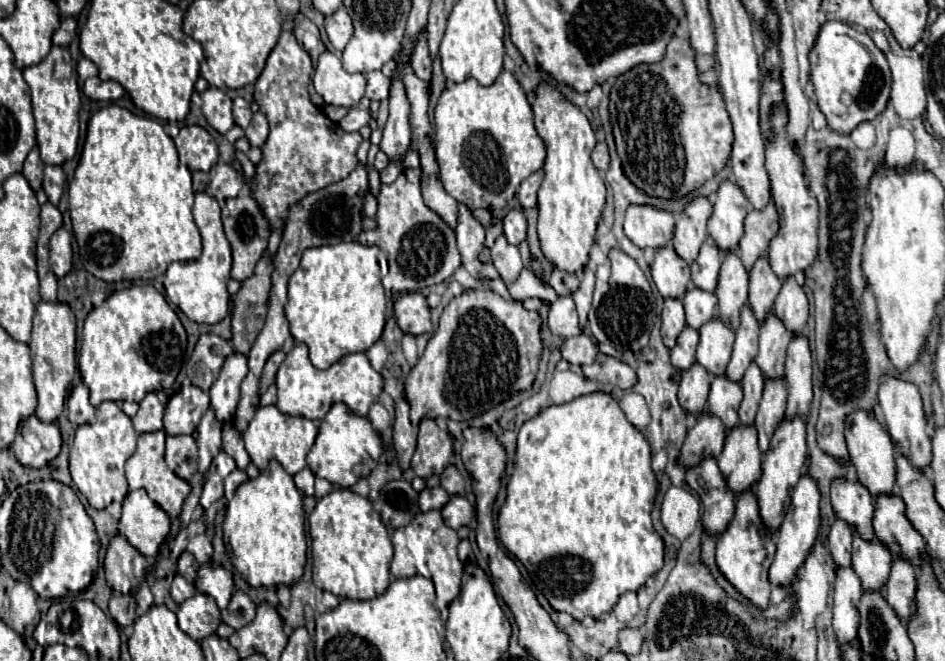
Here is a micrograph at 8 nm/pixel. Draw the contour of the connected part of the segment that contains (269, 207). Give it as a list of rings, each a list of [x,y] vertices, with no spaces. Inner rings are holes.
[[[284,29],[276,47],[270,51],[264,71],[256,81],[254,101],[270,123],[270,135],[264,143],[264,159],[256,165],[256,181],[252,197],[262,207],[270,227],[284,227],[290,205],[304,195],[346,179],[358,165],[356,149],[362,143],[360,133],[346,133],[338,123],[330,121],[308,95],[312,61],[292,31]]]

